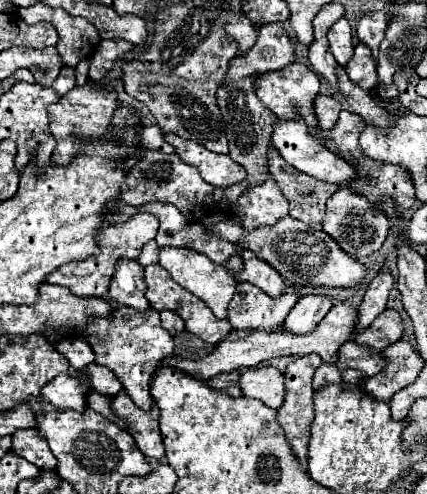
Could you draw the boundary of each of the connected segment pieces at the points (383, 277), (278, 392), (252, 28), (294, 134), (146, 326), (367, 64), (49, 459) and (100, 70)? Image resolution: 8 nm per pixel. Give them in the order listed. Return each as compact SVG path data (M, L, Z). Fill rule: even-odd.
M380 271L370 283L364 301L358 305L358 327L356 331L364 331L384 309L388 301L388 293L394 285L394 277L388 271Z
M276 367L248 369L240 377L240 387L246 397L264 401L264 405L278 409L284 401L284 375Z
M238 17L238 21L230 21L230 25L226 25L226 33L238 41L238 53L246 53L258 37L258 27L252 21L246 21L246 17Z
M292 119L292 121L276 121L274 125L274 133L272 133L272 143L278 149L278 153L292 165L296 167L300 173L306 173L310 177L316 177L320 181L326 183L336 183L336 185L348 185L352 179L356 179L356 171L354 167L350 167L346 161L342 161L340 157L336 157L334 153L330 153L328 149L324 149L322 145L318 145L308 133L306 133L306 125L304 121Z
M118 307L114 315L108 319L98 319L98 317L92 319L94 321L90 321L84 331L84 339L90 343L90 347L96 353L94 363L114 371L114 375L124 383L126 393L130 395L134 405L138 405L144 411L150 409L152 407L150 375L164 357L174 355L174 339L160 325L158 311L154 309L136 311L130 307Z
M362 43L356 45L354 57L352 57L352 61L346 65L346 73L348 73L348 77L350 77L358 87L362 87L364 91L370 91L370 89L376 85L376 81L378 81L376 61L374 61L370 49L366 49L366 45L362 45Z
M18 429L12 435L12 451L40 469L56 469L50 447L42 441L42 437L38 437L38 433L34 433L34 429Z
M123 39L102 40L90 58L88 77L92 81L100 79L120 56L132 49L133 45Z

